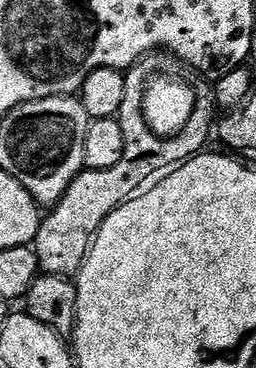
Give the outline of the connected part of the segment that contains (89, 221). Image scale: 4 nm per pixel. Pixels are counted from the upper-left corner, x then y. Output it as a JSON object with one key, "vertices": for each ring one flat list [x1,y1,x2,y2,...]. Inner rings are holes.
{"vertices":[[142,104,133,105,123,105,117,118,125,135,125,151,121,155,121,163,108,169,84,168,83,172,73,179,73,183,69,183,63,198,48,212,51,214,48,217,46,214,40,220,33,248,39,260,39,268,46,276,78,278,87,252,90,251,101,223,105,223,107,216,140,193,153,191,153,187,165,180,172,169,188,160,189,153,183,150,183,141,191,145,198,139,196,123,185,123,178,136,162,137,149,127]]}

